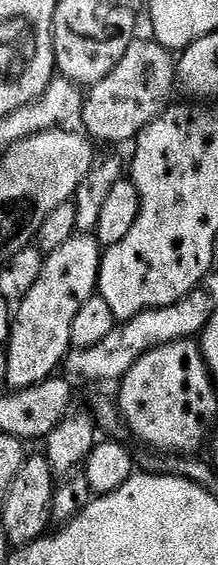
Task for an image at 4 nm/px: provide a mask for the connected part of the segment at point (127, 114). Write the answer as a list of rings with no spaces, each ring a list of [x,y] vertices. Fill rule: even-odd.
[[[135,40],[128,52],[120,56],[120,64],[92,87],[89,87],[82,103],[80,115],[81,129],[95,143],[133,143],[142,129],[156,120],[172,105],[175,81],[176,58],[171,51],[164,49],[159,42]]]

